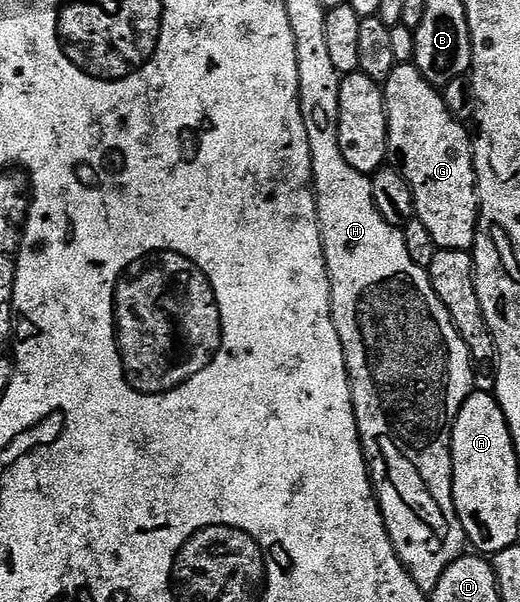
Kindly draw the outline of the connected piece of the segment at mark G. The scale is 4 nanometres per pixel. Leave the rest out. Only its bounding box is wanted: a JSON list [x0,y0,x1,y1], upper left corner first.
[383,63,479,250]

